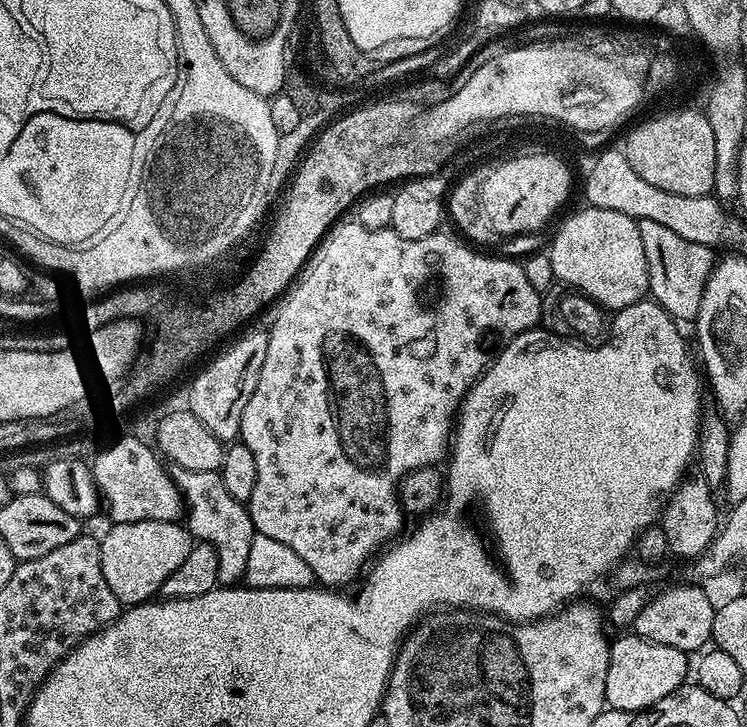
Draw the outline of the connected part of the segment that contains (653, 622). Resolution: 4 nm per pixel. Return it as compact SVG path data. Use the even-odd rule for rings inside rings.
M683 583L676 584L673 588L658 593L657 596L655 593L649 598L646 606L642 606L642 614L638 614L634 632L635 635L650 642L658 642L662 646L674 646L674 650L696 654L709 647L717 605L712 604L711 598L703 592L705 589L701 585Z

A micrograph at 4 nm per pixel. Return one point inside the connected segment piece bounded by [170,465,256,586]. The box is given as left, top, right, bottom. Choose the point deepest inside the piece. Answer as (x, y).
(212, 516)

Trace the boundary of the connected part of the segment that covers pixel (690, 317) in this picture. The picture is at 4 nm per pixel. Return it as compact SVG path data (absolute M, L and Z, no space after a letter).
M641 220L638 223L638 234L642 238L642 250L646 250L648 263L648 290L651 299L661 304L677 322L695 321L707 280L714 265L713 249L698 242L686 242L678 238L674 230L658 226L658 222Z

